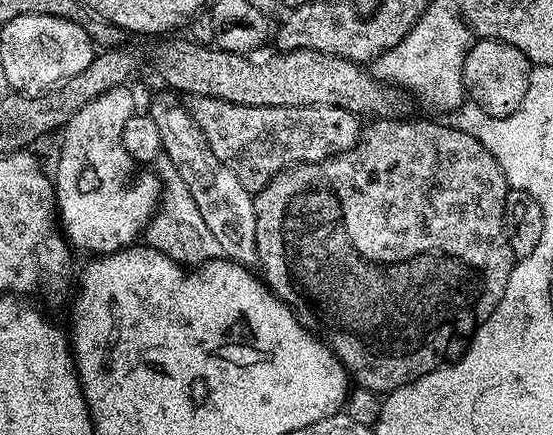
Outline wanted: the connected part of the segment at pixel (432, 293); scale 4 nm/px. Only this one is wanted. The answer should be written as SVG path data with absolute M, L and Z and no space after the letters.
M403 117L401 119L376 119L371 122L369 126L362 132L362 137L358 143L352 149L348 149L340 155L334 155L331 159L325 159L320 163L300 163L295 166L287 168L282 171L277 177L265 187L264 190L257 192L253 196L255 213L256 213L256 249L258 250L258 263L260 268L262 267L261 274L264 276L265 282L268 284L269 290L273 291L279 299L283 299L289 307L294 311L298 317L304 317L304 321L324 321L328 323L328 327L332 331L340 331L336 339L340 339L338 347L340 347L340 353L346 353L346 355L352 355L352 353L358 353L358 357L362 355L366 365L370 363L370 379L372 379L372 373L378 369L380 373L380 381L376 383L376 393L389 393L400 389L404 385L408 385L412 381L416 381L420 377L424 377L428 373L432 373L438 367L443 366L447 360L453 361L462 352L466 350L473 334L478 330L478 326L486 320L496 309L496 305L504 297L504 289L508 289L508 277L512 273L514 264L516 262L514 258L514 251L510 247L510 244L506 237L506 193L508 190L508 184L504 173L500 169L500 165L496 161L496 157L492 157L492 153L488 153L488 149L484 149L484 145L480 145L480 141L476 141L476 137L472 137L468 133L464 133L460 128L453 125L447 125L445 127L442 123L429 123L426 119L414 119L415 117Z

